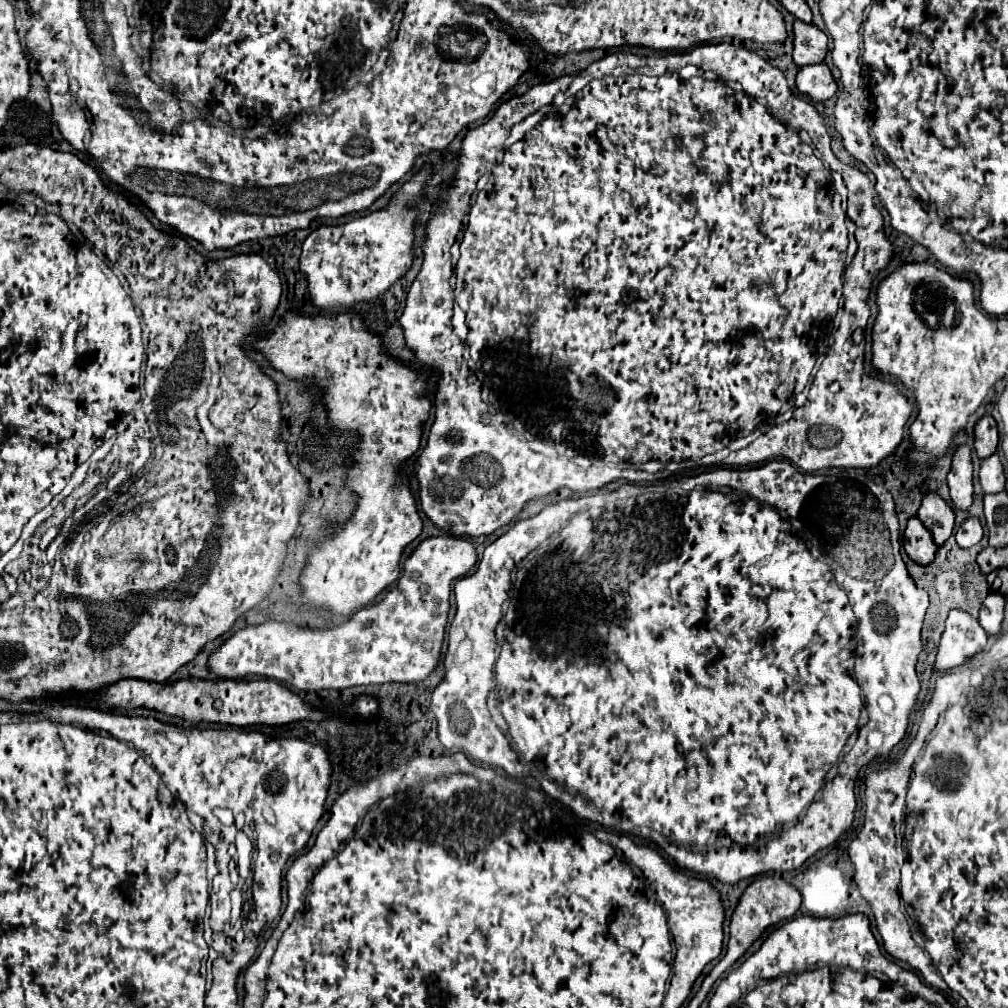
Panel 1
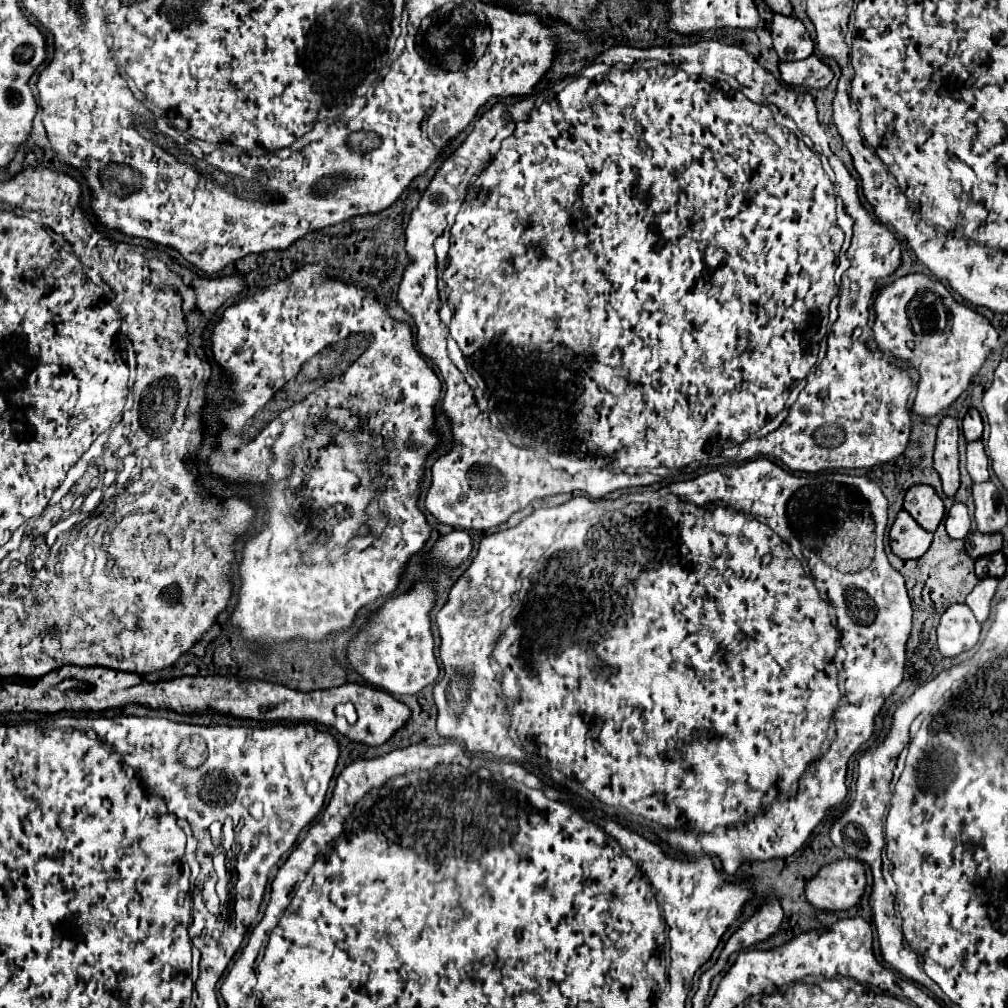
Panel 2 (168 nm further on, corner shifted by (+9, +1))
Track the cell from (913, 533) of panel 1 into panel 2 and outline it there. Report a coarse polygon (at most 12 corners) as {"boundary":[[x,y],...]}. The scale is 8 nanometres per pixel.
{"boundary":[[899,511],[889,545],[899,559],[919,559],[933,535]]}

